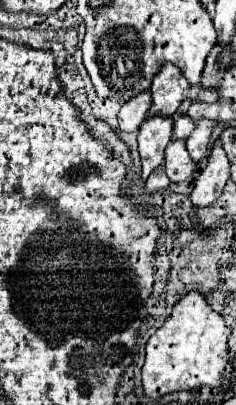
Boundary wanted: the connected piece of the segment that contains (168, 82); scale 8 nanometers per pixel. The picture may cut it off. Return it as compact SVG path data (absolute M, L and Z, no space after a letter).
M168 64L162 66L162 70L154 76L152 80L152 106L148 110L148 116L172 116L176 112L176 108L182 104L182 100L190 98L190 100L198 100L198 102L216 102L218 100L218 92L204 88L202 84L198 86L190 86L186 82L186 78L182 76L182 72L174 66Z

